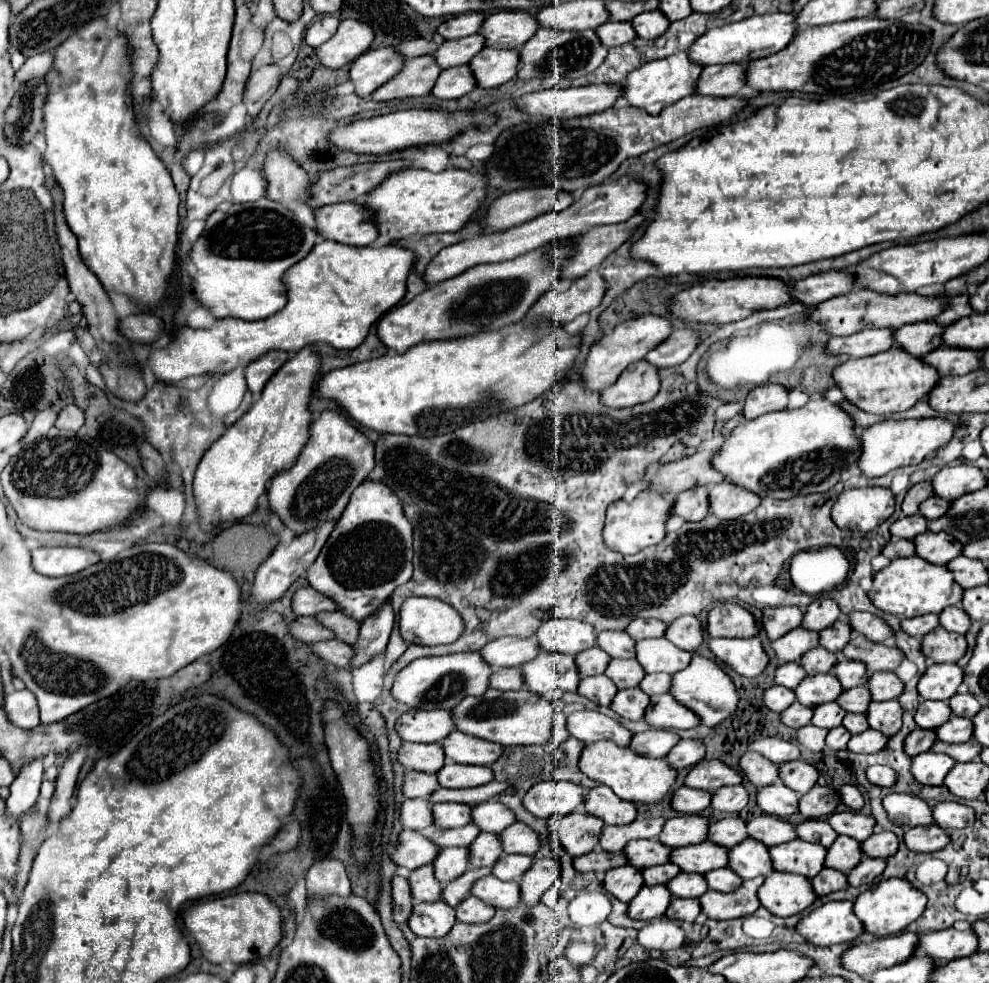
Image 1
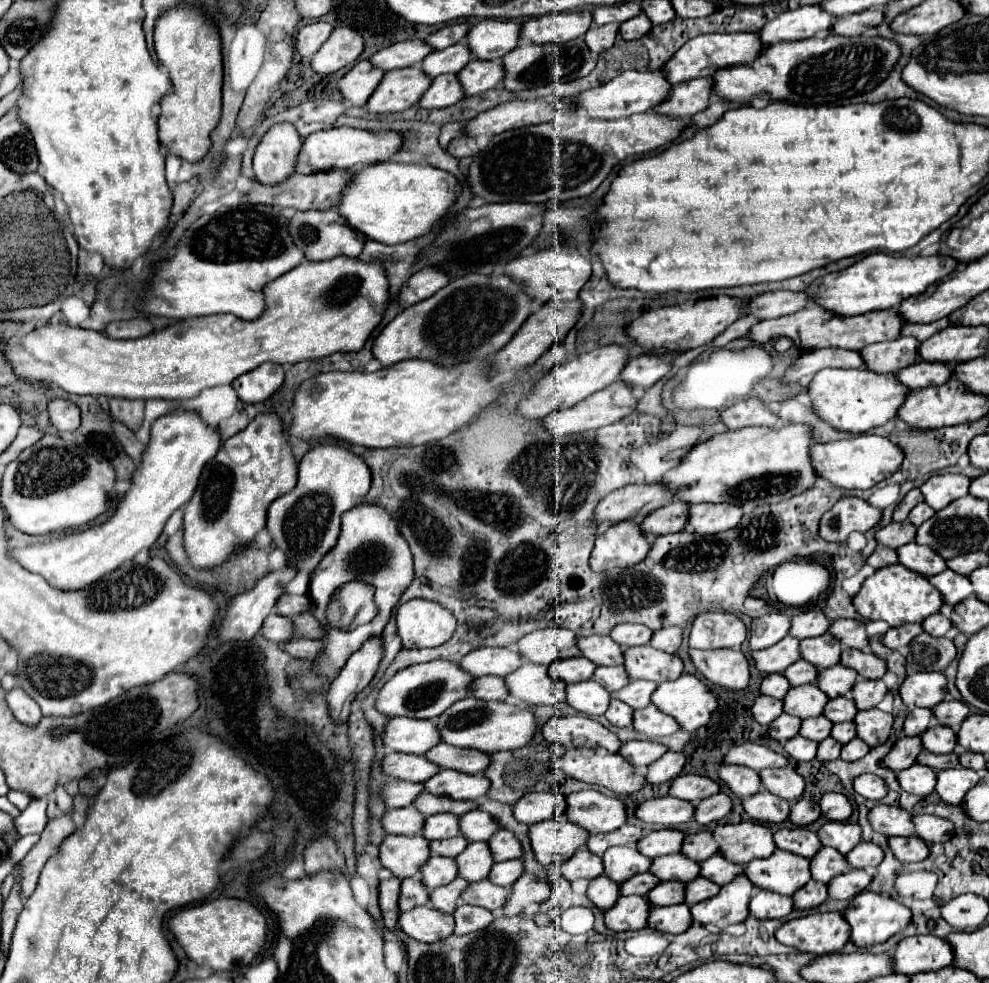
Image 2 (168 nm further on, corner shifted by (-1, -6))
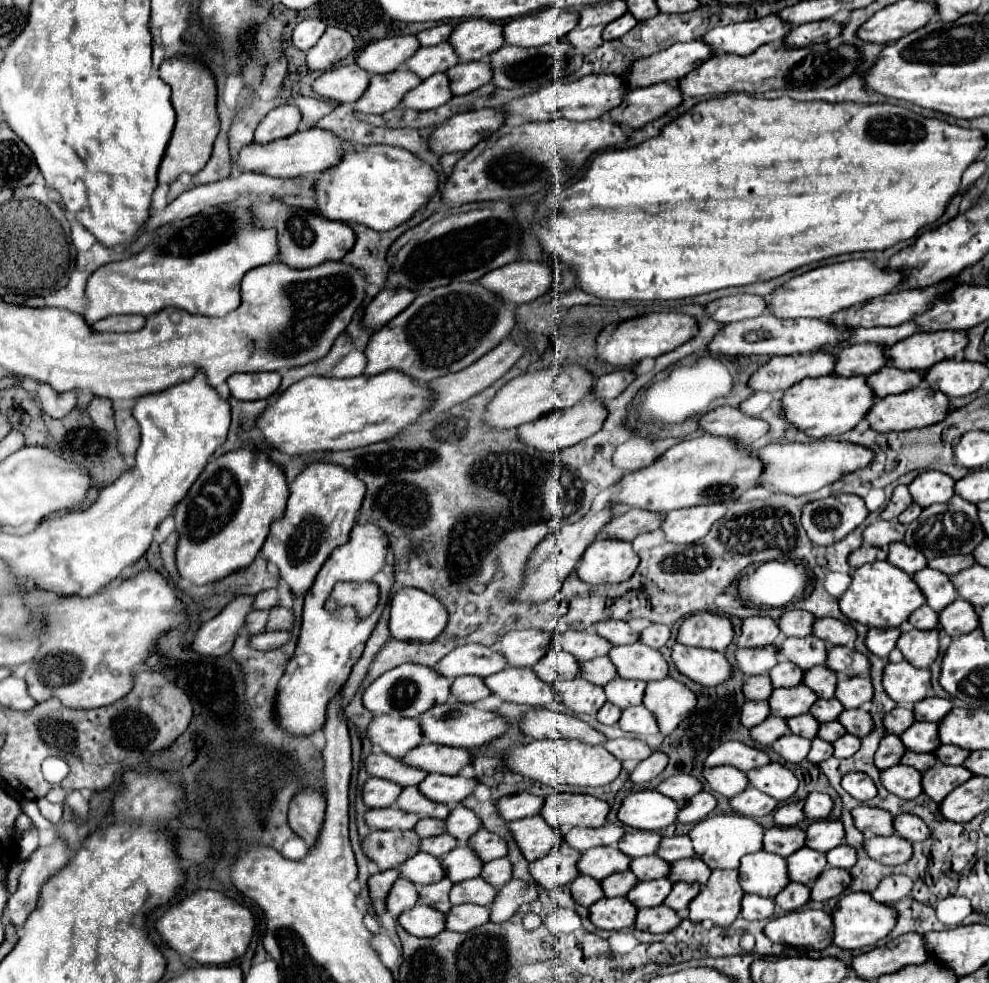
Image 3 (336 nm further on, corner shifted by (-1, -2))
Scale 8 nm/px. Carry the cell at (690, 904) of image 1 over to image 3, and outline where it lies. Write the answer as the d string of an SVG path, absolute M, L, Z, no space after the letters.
M660 904L654 908L640 908L634 926L638 930L646 930L646 932L654 932L654 934L666 934L666 932L672 932L680 922L682 922L682 918L678 916L678 912Z

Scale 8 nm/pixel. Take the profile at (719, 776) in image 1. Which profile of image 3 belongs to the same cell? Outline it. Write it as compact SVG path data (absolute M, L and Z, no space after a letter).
M678 774L660 782L656 790L682 806L682 800L690 800L690 796L702 792L702 782L690 774Z

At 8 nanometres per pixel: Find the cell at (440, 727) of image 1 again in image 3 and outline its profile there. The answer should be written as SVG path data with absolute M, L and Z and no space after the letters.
M376 716L368 726L368 738L374 748L404 758L412 748L424 742L422 726L418 726L418 718L402 718L402 716Z

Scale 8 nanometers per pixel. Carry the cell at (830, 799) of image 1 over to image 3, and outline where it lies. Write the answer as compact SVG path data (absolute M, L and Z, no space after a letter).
M800 800L786 802L784 806L780 806L774 812L774 820L776 820L778 826L796 826L804 818L806 818L806 814L804 814L804 802L800 802Z

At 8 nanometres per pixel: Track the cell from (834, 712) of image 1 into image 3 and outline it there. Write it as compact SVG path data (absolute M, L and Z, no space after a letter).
M802 714L802 716L794 716L788 720L788 726L794 734L800 734L804 738L810 738L814 740L818 736L818 728L820 728L820 722L810 716L810 714Z

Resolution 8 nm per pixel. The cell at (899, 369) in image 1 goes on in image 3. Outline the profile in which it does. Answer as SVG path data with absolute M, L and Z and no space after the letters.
M820 376L820 378L806 378L786 390L782 400L782 412L788 422L804 430L812 438L828 438L844 434L856 428L862 420L866 420L866 412L874 406L874 390L866 384L868 378L864 376Z

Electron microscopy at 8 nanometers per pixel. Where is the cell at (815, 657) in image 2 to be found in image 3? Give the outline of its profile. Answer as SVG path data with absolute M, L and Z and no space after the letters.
M814 634L806 638L786 638L782 654L802 670L808 670L816 664L826 664L826 642L818 640Z

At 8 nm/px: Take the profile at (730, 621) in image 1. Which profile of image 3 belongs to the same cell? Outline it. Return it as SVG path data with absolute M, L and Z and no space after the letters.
M702 612L688 616L680 630L678 642L684 646L698 646L698 648L712 648L724 652L734 638L734 624L726 616Z

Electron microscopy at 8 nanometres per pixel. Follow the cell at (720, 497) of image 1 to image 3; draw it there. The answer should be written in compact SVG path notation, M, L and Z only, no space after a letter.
M708 504L698 508L682 508L668 512L662 524L662 532L666 534L668 542L676 544L690 544L706 536L712 524L718 522L726 514L726 504Z

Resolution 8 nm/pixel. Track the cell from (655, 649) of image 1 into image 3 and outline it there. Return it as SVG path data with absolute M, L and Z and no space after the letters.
M634 642L628 646L614 646L608 656L618 670L618 676L622 678L650 682L668 676L666 658L658 650L646 648L646 644L642 642Z

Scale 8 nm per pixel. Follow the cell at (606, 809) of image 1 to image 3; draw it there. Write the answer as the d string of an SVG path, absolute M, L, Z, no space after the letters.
M560 792L550 796L542 808L542 816L550 826L558 828L560 834L566 834L574 826L602 826L606 824L608 814L610 804L590 794Z

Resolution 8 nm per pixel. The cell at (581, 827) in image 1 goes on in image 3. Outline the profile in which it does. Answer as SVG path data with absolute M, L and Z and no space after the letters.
M542 816L522 818L510 822L510 832L514 834L522 856L526 856L528 862L534 862L542 856L546 856L556 844L562 842L562 836L556 828L550 828Z

